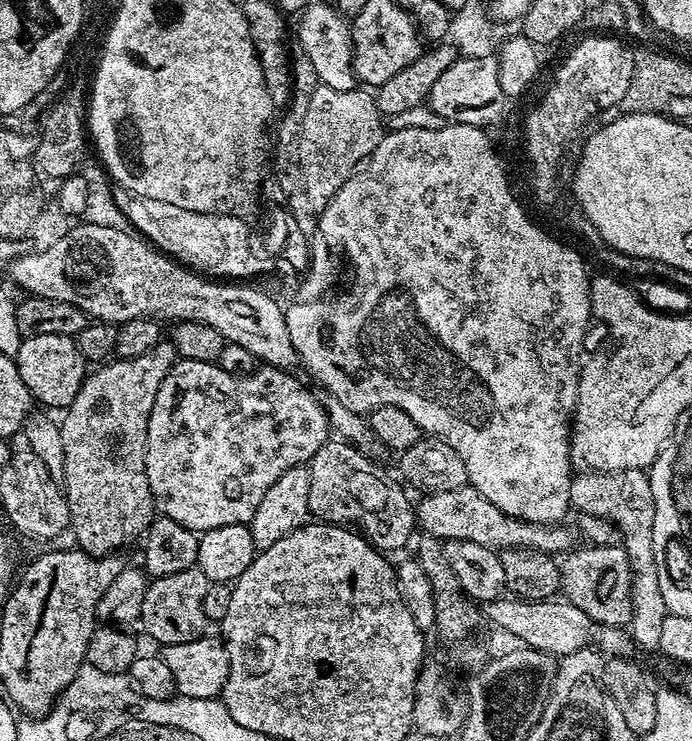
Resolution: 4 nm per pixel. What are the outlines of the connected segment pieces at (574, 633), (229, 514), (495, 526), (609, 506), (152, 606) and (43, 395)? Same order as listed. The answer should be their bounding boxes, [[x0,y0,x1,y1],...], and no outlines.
[[483,598,626,658],[146,359,330,533],[415,486,573,554],[570,468,670,649],[139,567,209,646],[14,334,86,409]]

